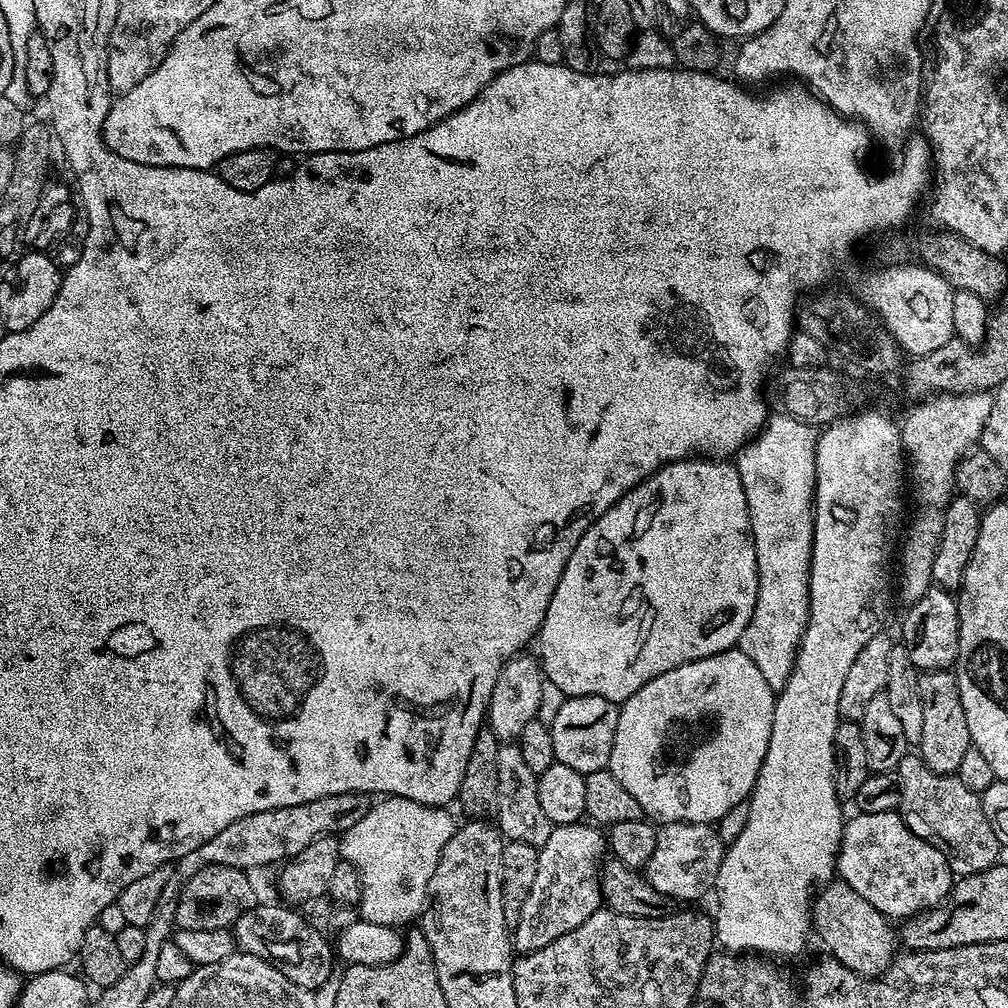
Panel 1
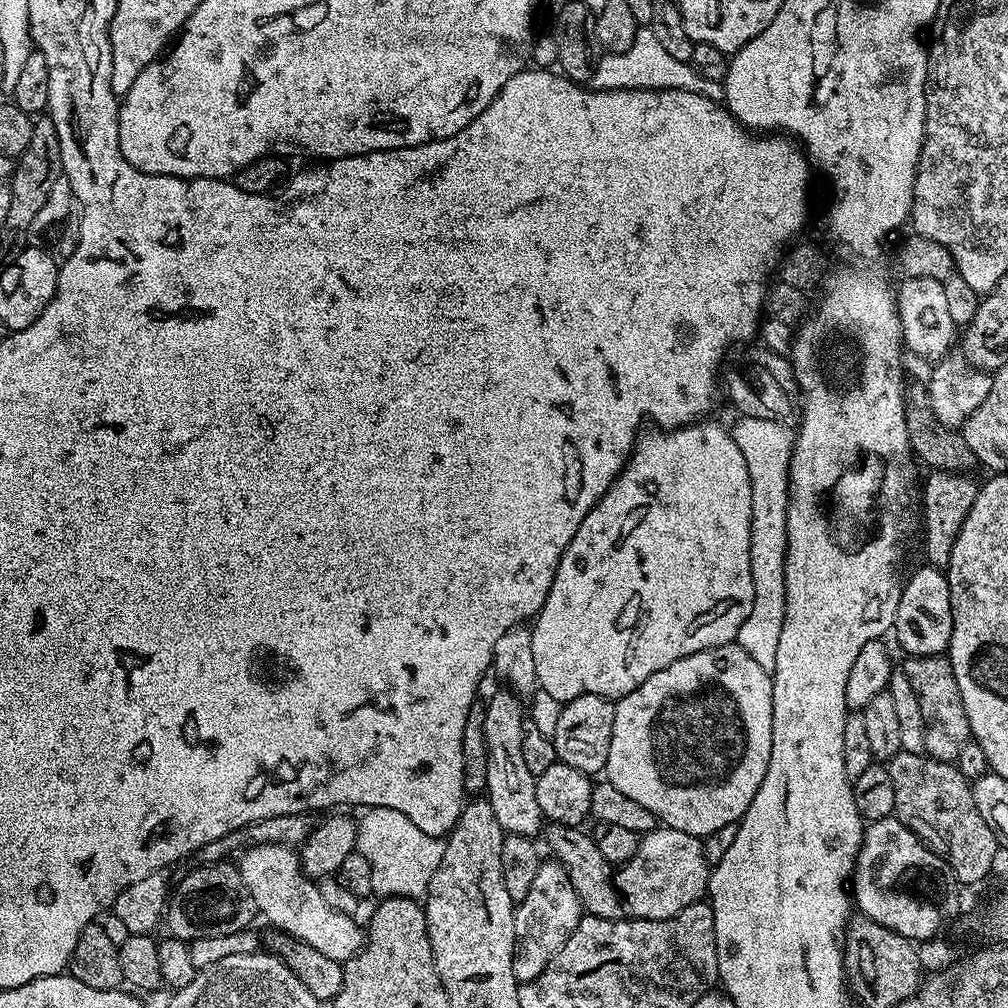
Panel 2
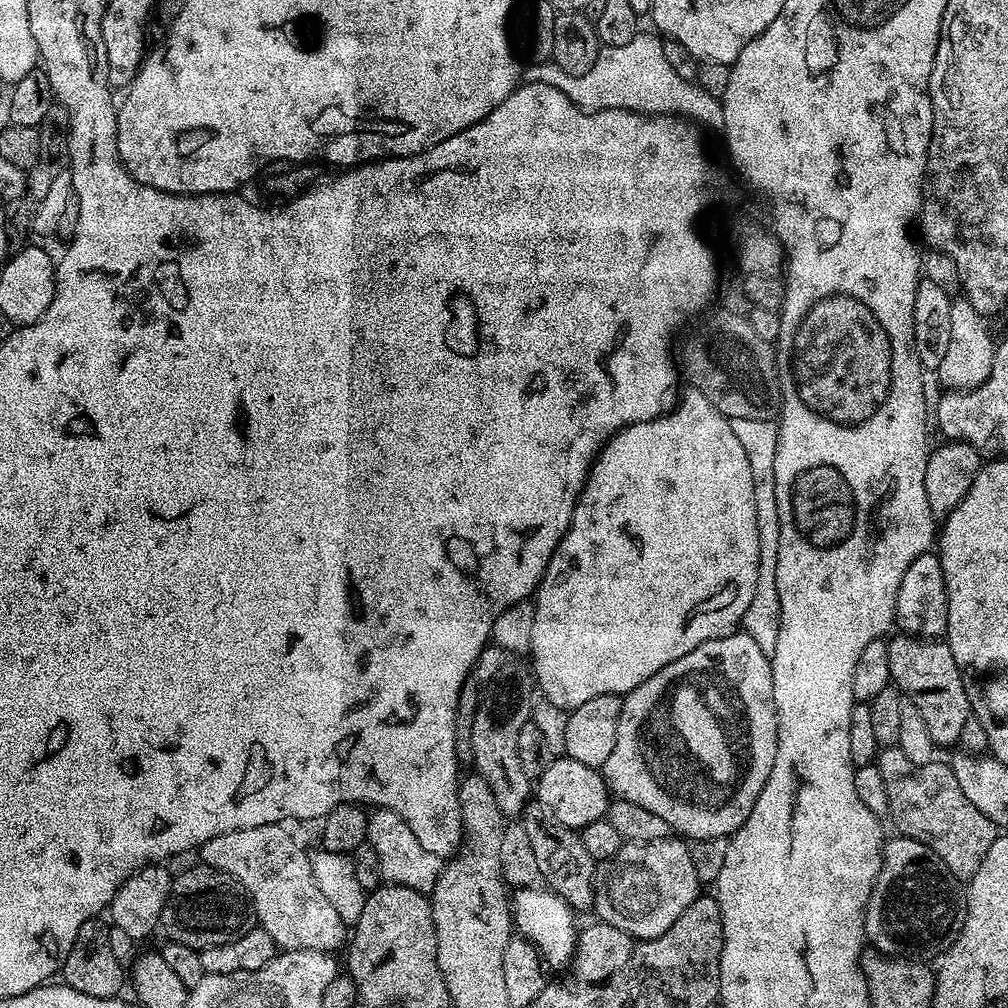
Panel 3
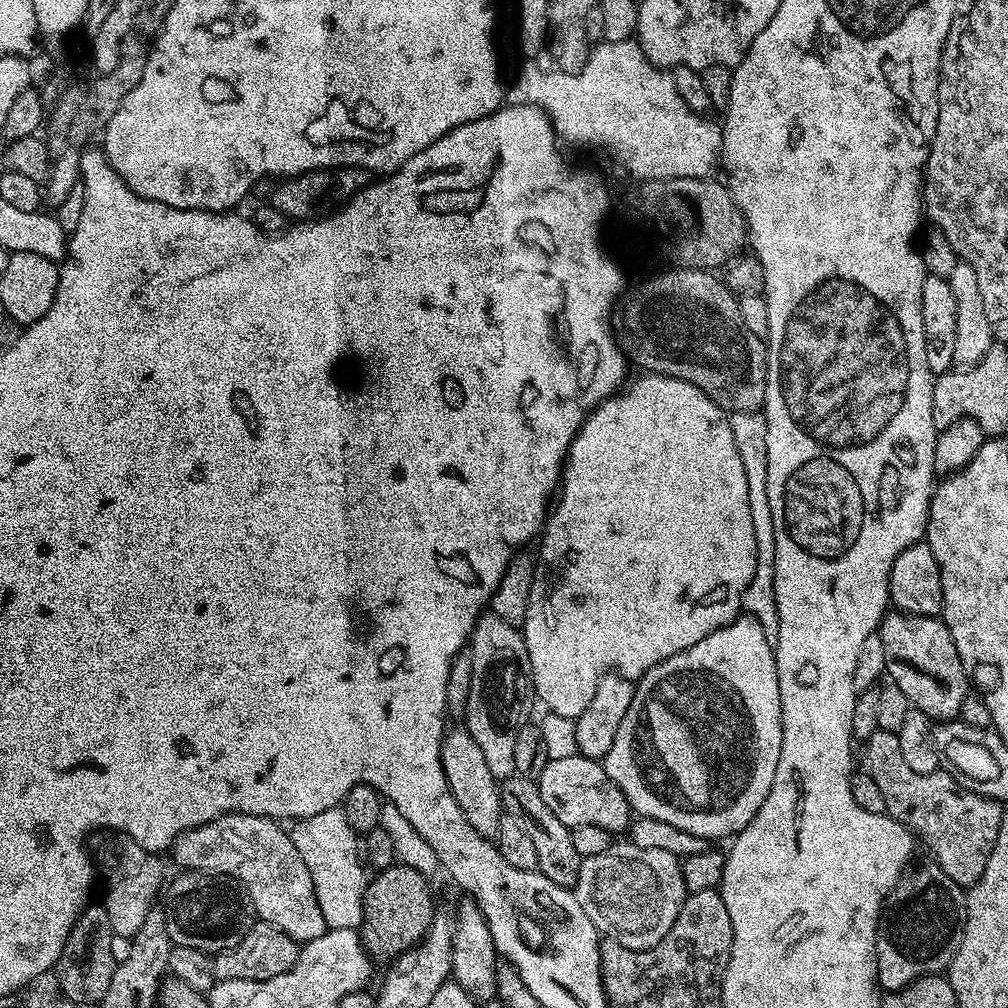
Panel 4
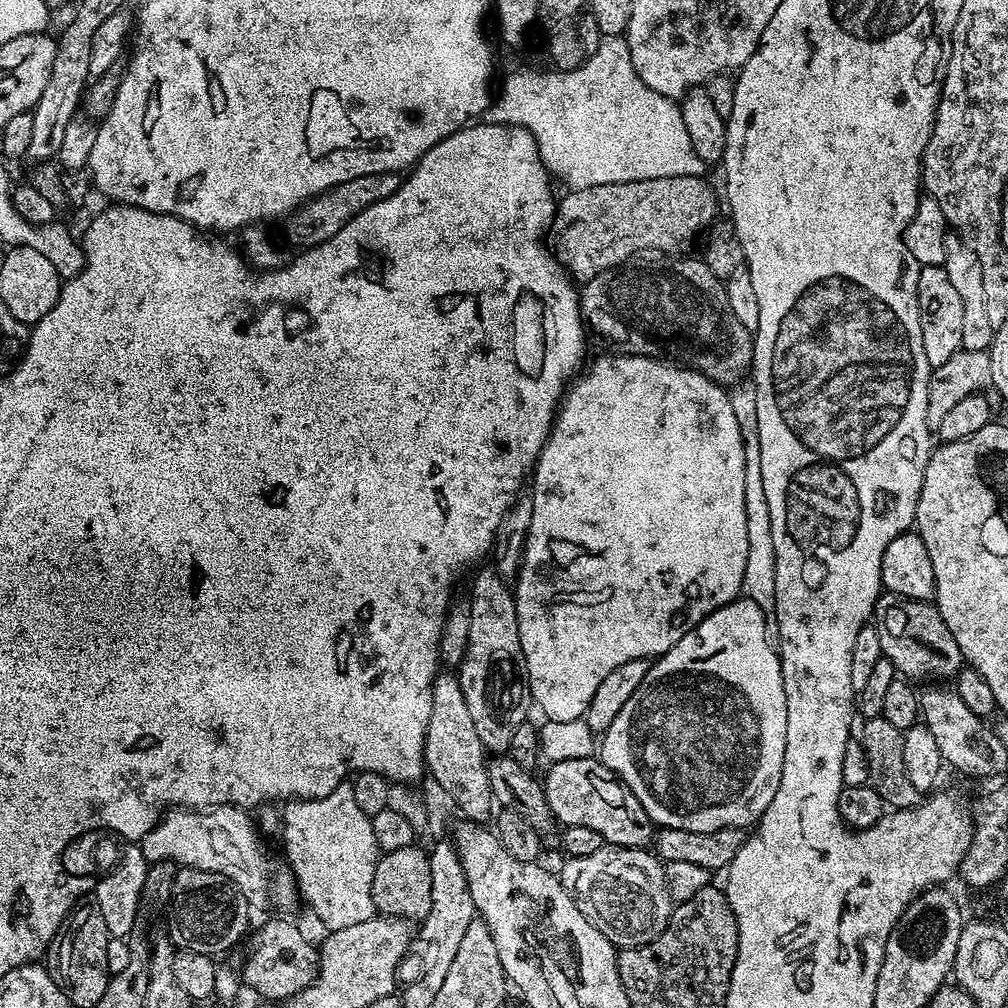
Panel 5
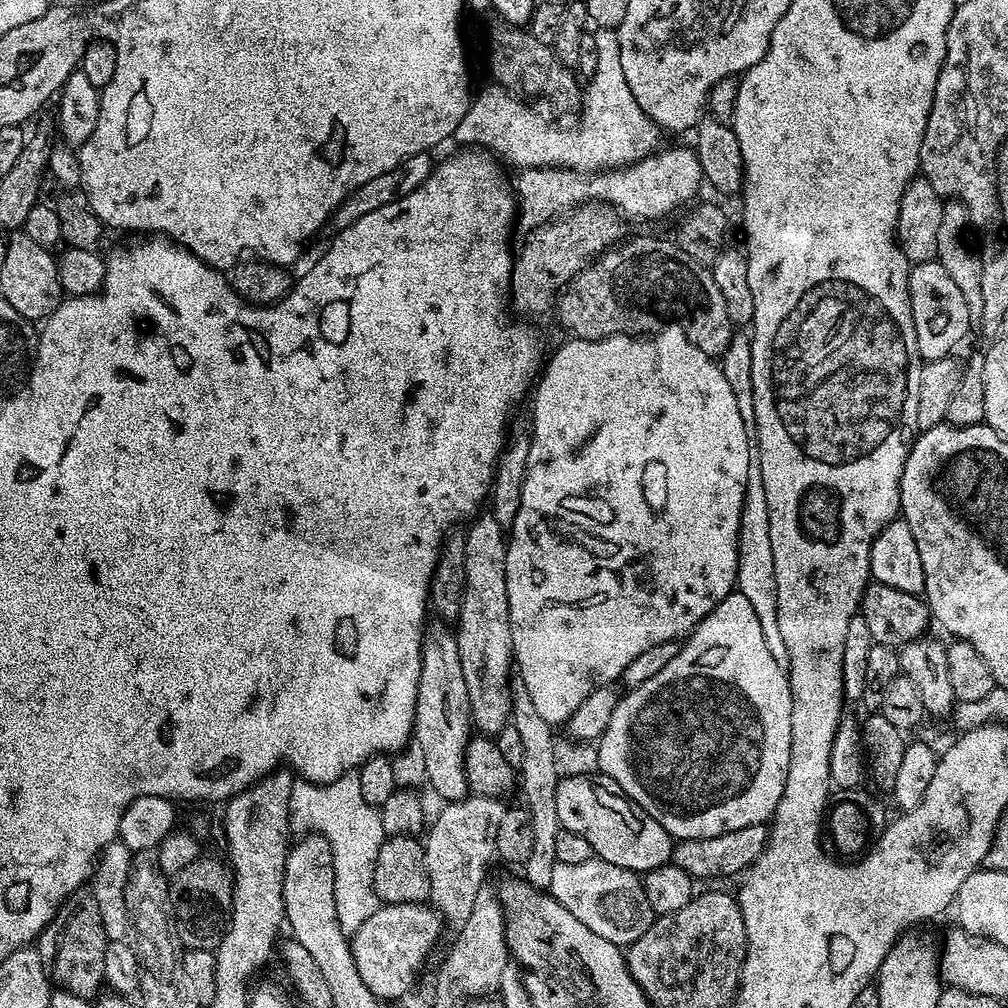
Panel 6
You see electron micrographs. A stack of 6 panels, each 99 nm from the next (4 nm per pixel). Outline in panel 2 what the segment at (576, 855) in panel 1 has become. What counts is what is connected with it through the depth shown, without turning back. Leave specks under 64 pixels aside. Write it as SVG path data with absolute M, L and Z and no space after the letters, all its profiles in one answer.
M545 859L538 866L538 874L534 874L534 882L530 882L530 890L526 898L522 898L514 908L516 921L516 949L512 955L512 969L517 981L527 982L538 978L544 967L562 950L562 946L574 934L582 915L580 899L574 886L568 880L564 867L555 859Z

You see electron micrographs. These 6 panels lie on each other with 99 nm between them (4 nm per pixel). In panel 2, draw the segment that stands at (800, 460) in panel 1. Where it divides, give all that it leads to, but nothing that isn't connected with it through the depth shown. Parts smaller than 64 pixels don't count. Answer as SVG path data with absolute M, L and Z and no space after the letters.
M740 416L739 420L744 428L733 423L730 431L750 470L750 574L754 578L754 606L750 606L750 614L746 614L746 622L742 622L735 643L746 650L762 670L771 674L776 669L778 638L782 635L786 614L784 563L788 549L788 463L792 461L794 451L794 432L782 422L776 422L776 428L760 428L760 418Z

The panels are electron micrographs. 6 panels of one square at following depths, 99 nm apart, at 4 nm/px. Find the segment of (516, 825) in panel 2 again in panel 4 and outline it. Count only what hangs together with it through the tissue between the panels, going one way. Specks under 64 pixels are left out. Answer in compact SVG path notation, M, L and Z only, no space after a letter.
M491 614L481 615L470 637L473 656L473 681L470 684L469 702L462 720L468 732L478 742L486 757L486 766L498 782L515 773L514 738L518 730L529 723L534 705L530 654L526 650L524 633L517 625Z

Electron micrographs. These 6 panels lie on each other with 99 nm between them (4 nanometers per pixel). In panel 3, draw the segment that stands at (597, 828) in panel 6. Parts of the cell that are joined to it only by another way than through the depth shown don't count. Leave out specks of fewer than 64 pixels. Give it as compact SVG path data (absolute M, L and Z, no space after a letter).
M565 755L553 758L550 766L546 766L539 780L535 781L534 796L539 804L550 810L552 820L564 828L579 830L608 815L610 793L601 769L582 766L582 762L574 762Z

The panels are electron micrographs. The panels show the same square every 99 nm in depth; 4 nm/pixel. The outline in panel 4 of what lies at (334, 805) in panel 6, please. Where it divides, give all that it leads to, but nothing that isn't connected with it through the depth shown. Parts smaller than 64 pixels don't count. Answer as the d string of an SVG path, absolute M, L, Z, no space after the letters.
M343 807L322 810L322 814L310 814L310 818L295 821L290 835L298 854L302 854L302 862L306 862L306 870L310 870L316 901L329 928L359 929L364 922L364 895L370 876L364 873L362 844L358 834L346 822Z

